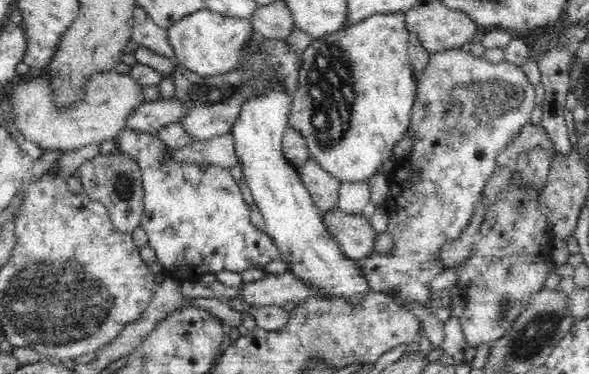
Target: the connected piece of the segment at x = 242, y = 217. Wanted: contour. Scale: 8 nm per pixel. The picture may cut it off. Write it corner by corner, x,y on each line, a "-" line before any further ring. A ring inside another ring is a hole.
124,130
116,139
120,148
114,154
134,158
140,166
145,201
140,226
148,236
147,245
155,250
156,262
163,265
165,276
178,282
199,282
206,274
216,275
224,270
242,274
248,268
264,269
272,259
279,258
279,250
270,235
250,221
251,208
244,201
230,169
206,163
177,164
171,156
159,154
162,147
156,135
140,130

